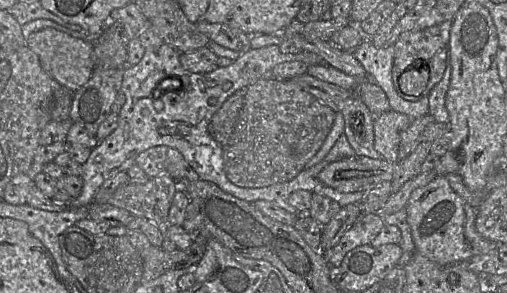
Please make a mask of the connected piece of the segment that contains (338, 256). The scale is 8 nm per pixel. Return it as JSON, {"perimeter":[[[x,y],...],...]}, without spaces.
{"perimeter":[[[379,214],[360,216],[343,234],[338,244],[324,252],[324,258],[331,268],[337,268],[344,256],[352,249],[370,244],[385,223]]]}

